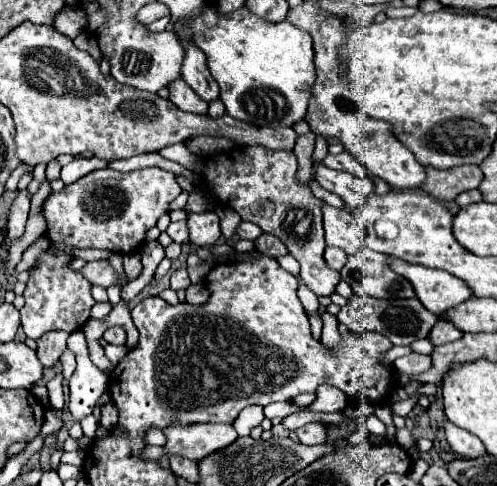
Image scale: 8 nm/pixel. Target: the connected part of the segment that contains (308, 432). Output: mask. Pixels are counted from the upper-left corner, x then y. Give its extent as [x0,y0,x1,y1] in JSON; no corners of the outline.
[297,424,325,446]

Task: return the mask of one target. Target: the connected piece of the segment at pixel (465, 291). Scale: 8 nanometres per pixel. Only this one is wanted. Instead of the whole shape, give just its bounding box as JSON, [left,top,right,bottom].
[389,258,473,316]

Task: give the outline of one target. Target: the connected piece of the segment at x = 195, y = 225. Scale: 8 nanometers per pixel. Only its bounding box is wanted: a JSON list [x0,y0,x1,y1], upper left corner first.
[187,212,221,246]

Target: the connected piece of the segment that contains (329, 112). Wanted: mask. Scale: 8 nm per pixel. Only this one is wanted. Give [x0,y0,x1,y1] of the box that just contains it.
[287,2,427,190]

